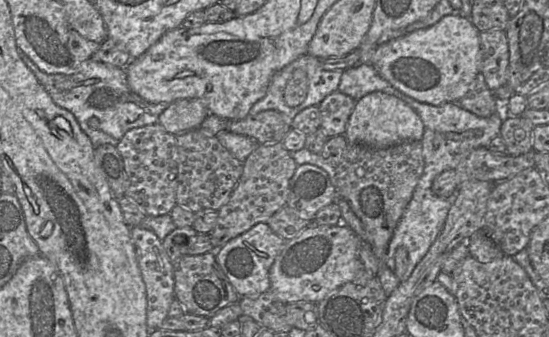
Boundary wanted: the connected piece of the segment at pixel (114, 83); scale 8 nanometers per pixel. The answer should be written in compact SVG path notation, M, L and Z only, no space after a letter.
M19 48L18 55L34 73L54 103L75 116L82 131L87 128L92 132L88 120L96 117L99 120L98 131L120 140L130 129L158 122L160 114L171 104L150 103L134 93L128 85L125 67L115 67L89 58L81 64L75 74L48 74L40 70Z

